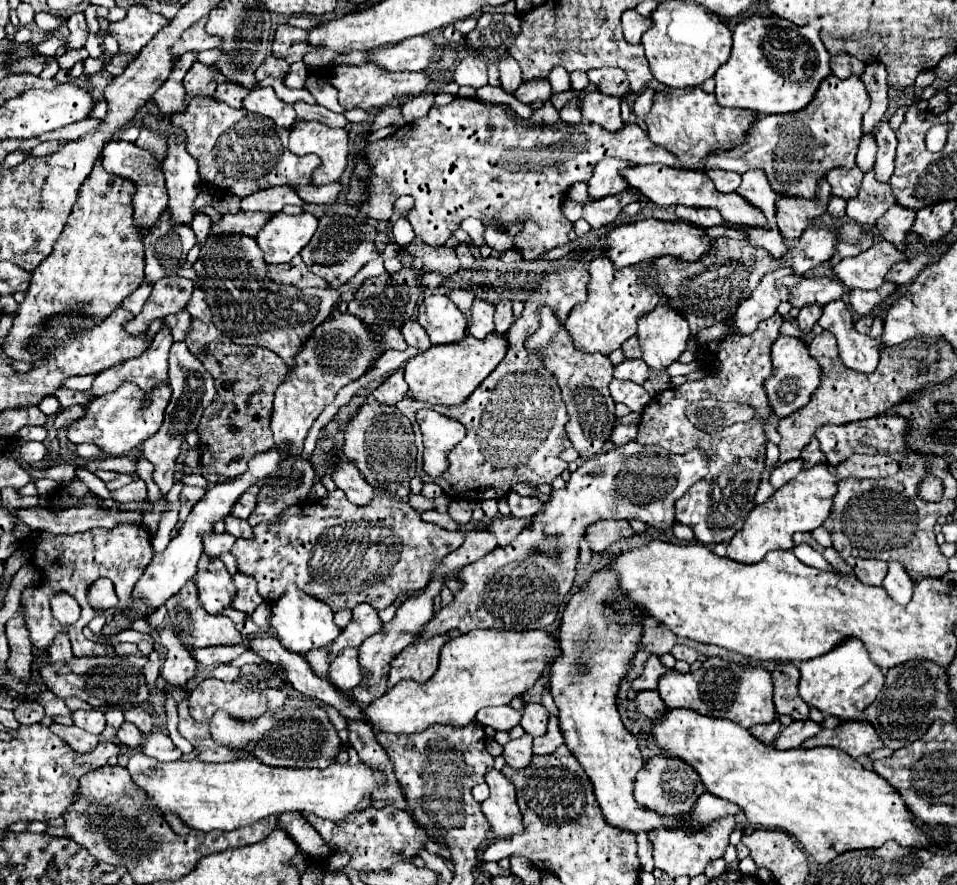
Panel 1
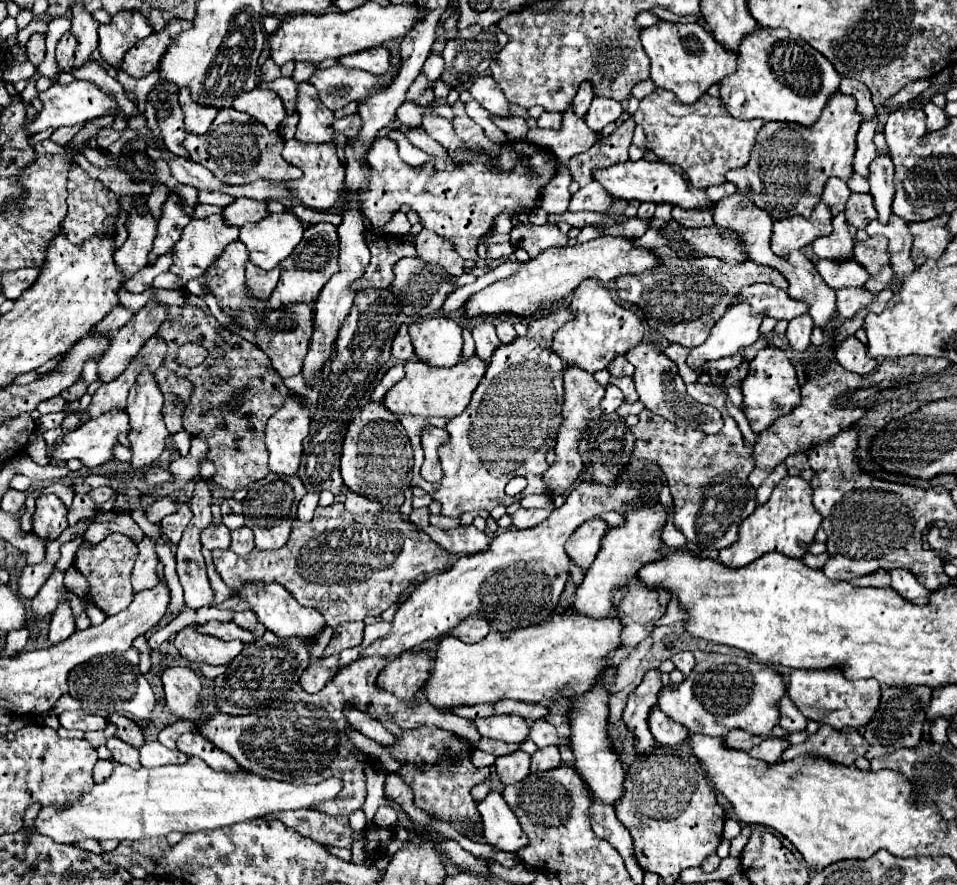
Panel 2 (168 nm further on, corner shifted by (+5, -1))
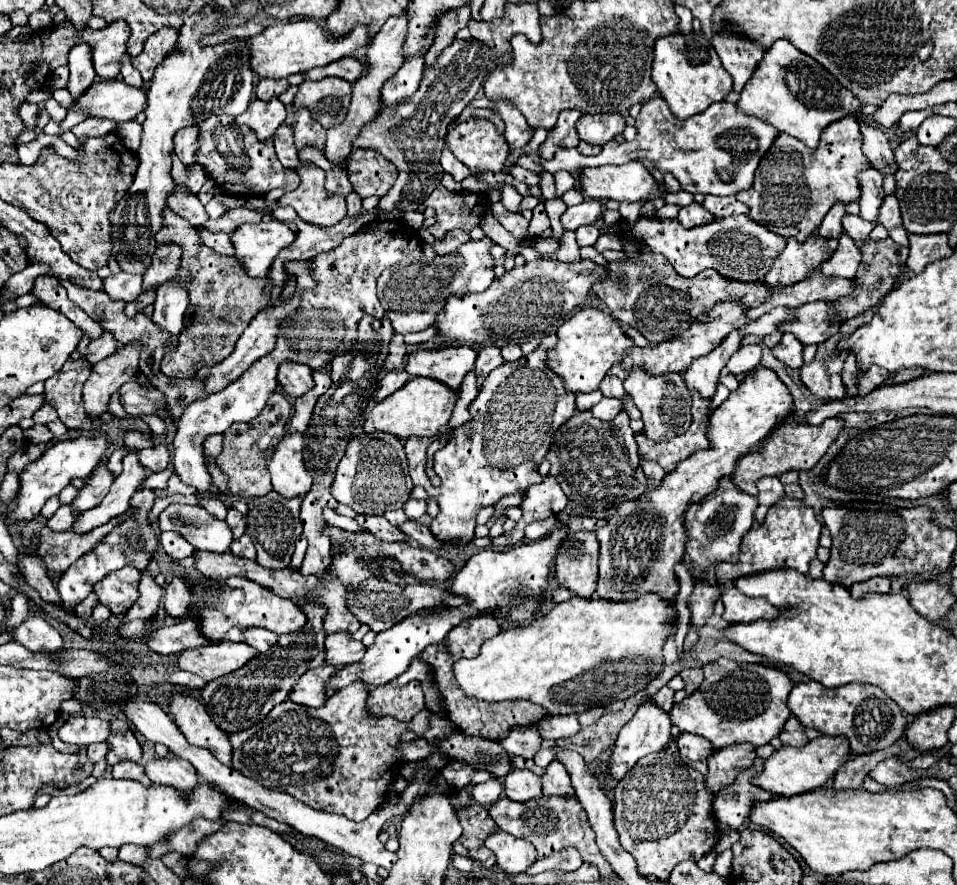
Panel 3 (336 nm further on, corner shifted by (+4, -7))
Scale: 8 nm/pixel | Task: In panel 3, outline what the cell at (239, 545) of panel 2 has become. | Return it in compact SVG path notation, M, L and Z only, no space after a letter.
M243 535L241 539L233 541L231 553L237 555L237 557L243 557L243 559L255 559L255 545L253 545L253 541L249 539L249 535Z

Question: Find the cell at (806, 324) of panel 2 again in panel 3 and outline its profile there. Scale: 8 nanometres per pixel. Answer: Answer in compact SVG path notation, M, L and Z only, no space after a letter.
M783 335L779 345L773 349L775 357L781 359L787 367L791 369L799 369L803 365L803 349L805 345L801 345L801 341L793 335Z

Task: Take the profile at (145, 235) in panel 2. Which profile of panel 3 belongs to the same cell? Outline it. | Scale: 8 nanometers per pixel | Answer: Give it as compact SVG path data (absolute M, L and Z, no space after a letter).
M117 273L117 275L109 275L103 281L103 289L109 293L111 299L135 301L141 293L141 281L143 281L143 275Z

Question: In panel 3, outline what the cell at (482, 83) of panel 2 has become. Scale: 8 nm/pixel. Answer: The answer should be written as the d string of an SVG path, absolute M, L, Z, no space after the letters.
M497 99L497 101L493 101L493 105L495 105L495 113L505 123L505 139L507 139L507 143L511 147L515 147L515 149L523 147L531 139L533 131L529 131L529 125L527 125L525 117L521 115L521 111L513 103L509 103L507 99Z

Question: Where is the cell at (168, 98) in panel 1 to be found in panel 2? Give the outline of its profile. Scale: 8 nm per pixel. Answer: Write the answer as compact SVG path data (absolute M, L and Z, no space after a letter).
M156 91L150 93L150 99L158 111L158 125L164 137L164 145L170 153L178 155L178 157L190 157L188 149L184 147L184 113L178 105L178 97L172 97L172 113L168 113L168 117L160 117L160 105L156 105Z

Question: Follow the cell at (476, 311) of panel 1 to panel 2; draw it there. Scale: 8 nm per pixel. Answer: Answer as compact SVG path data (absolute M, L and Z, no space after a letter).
M484 319L474 331L472 331L472 337L476 341L476 355L482 359L482 361L490 361L494 349L500 345L500 339L496 337L496 329L494 329L494 323L492 319Z

